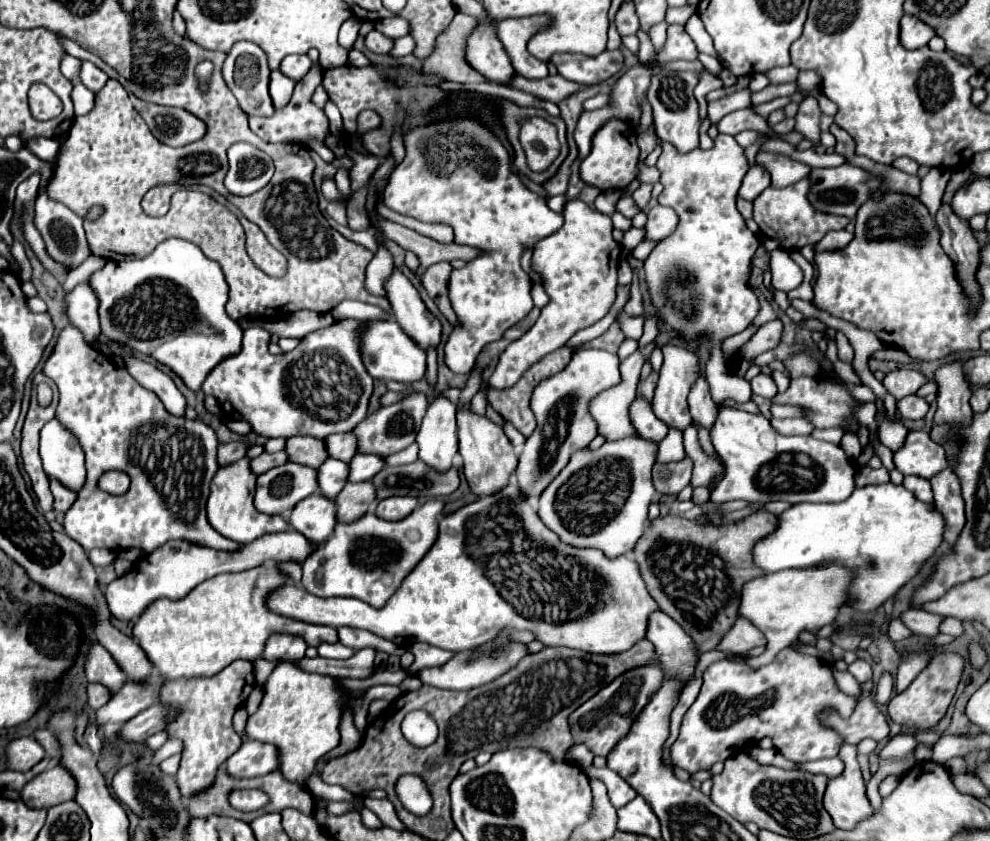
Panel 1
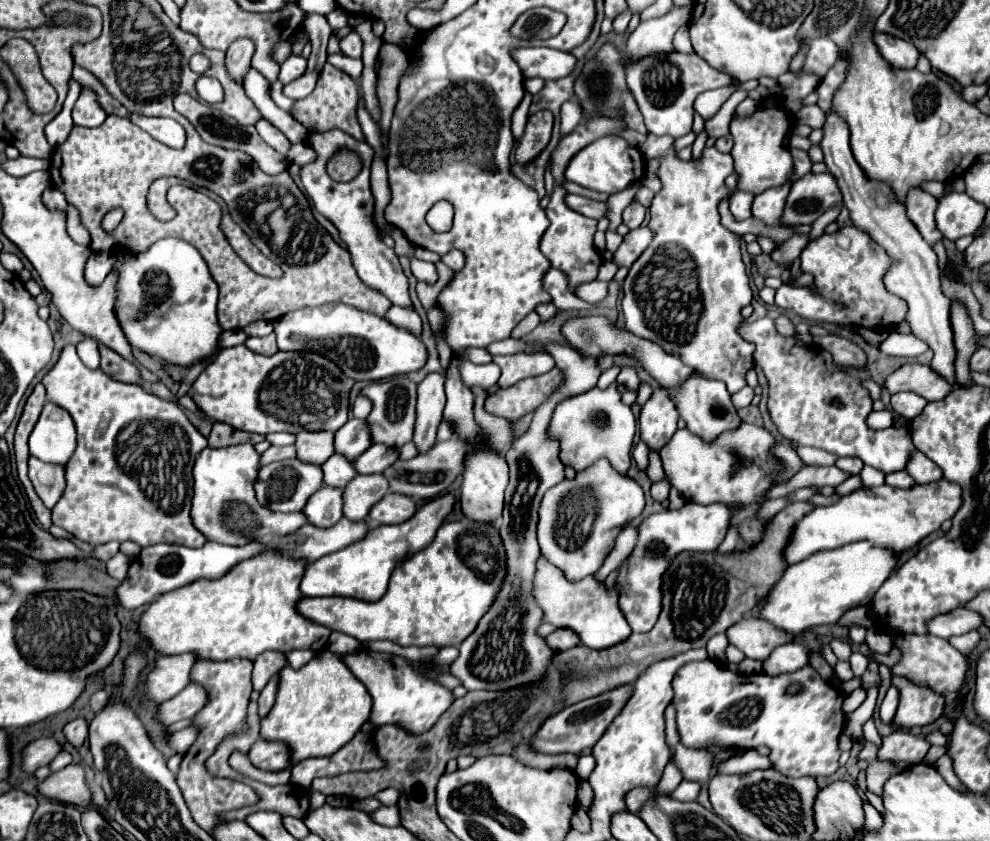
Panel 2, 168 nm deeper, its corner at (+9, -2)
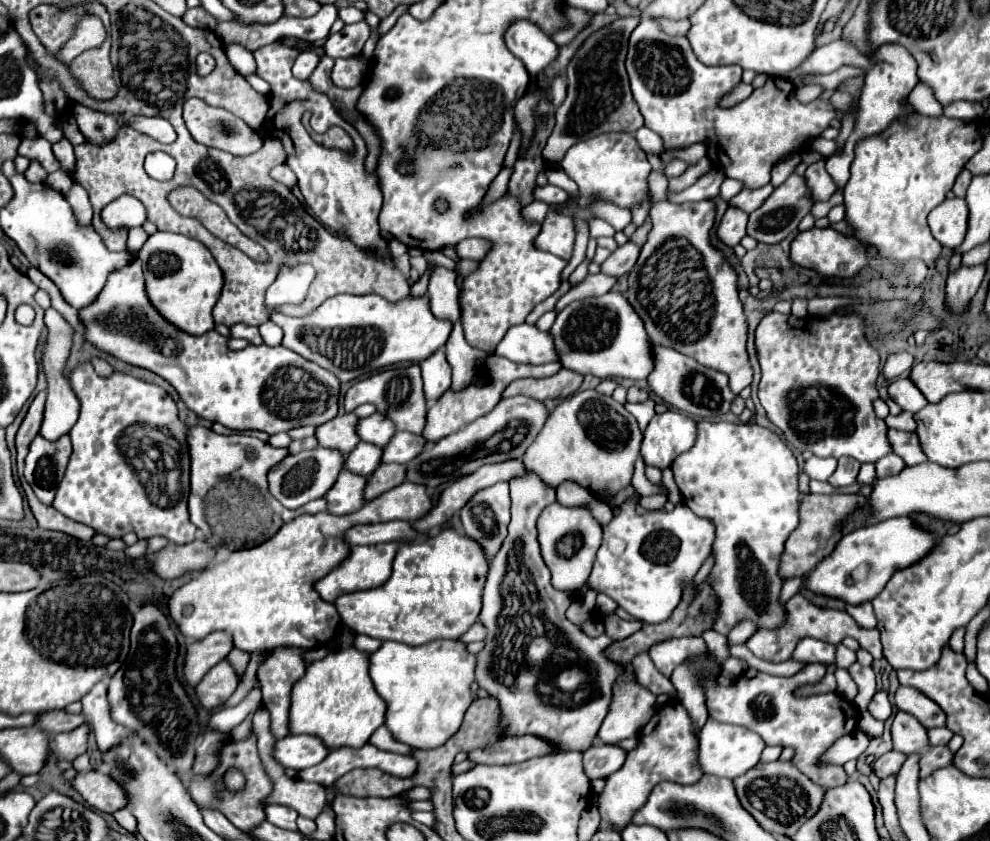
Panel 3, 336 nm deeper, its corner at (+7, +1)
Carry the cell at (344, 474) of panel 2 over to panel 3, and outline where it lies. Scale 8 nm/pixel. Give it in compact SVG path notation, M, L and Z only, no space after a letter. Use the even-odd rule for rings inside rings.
M360 443L352 453L346 457L346 469L352 473L360 473L364 477L370 477L382 463L382 449L372 443Z

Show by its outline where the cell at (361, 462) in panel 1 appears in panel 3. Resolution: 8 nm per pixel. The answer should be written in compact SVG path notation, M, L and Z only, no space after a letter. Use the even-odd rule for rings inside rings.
M398 431L392 441L384 447L382 463L408 463L426 447L426 439L422 435L414 435L408 431Z

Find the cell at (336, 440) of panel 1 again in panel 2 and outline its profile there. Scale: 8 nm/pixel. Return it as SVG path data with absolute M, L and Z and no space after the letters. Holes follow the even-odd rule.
M352 418L334 434L334 450L350 462L356 460L366 448L370 448L370 434L366 432L364 420Z

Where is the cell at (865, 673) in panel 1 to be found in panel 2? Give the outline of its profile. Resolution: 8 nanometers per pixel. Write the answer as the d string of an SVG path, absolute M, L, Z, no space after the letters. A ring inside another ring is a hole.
M854 652L854 654L850 656L850 666L852 666L854 676L862 676L864 670L866 670L866 666L868 666L868 660L866 660L866 656L862 656L860 652Z

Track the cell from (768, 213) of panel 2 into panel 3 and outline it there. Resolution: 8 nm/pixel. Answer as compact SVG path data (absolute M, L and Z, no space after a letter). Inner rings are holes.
M764 185L758 189L742 189L738 195L734 195L730 199L730 205L738 207L746 213L752 213L752 211L756 211L756 207L760 207L770 197L772 191L774 191L772 185Z

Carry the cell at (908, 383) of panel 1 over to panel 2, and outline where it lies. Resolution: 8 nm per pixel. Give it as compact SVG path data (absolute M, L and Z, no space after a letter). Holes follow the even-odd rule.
M906 364L884 380L884 388L890 394L914 392L930 402L930 400L942 400L946 394L950 394L950 390L954 390L958 386L946 384L946 380L942 380L938 374L934 374L930 370L930 366Z

